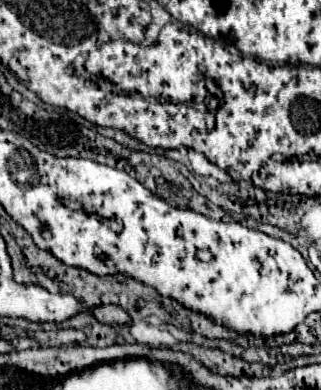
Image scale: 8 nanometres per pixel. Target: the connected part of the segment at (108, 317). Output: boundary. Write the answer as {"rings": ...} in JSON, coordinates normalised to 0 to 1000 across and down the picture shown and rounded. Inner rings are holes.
{"rings":[[[312,782],[312,787],[293,792],[293,808],[312,828],[336,828],[336,833],[393,828],[405,818],[399,803],[380,787],[361,787],[361,782]]]}

